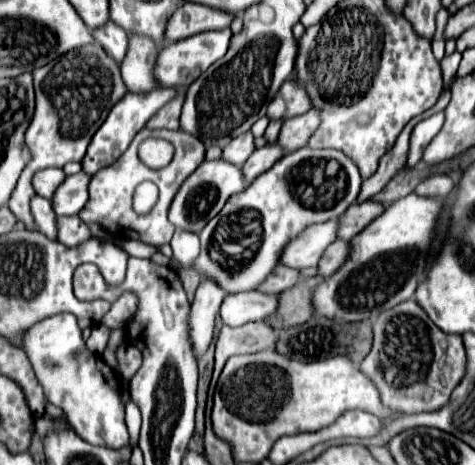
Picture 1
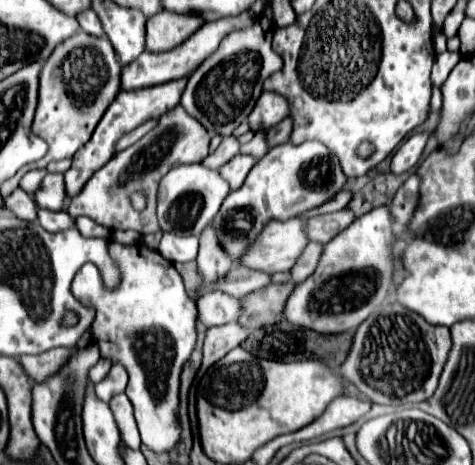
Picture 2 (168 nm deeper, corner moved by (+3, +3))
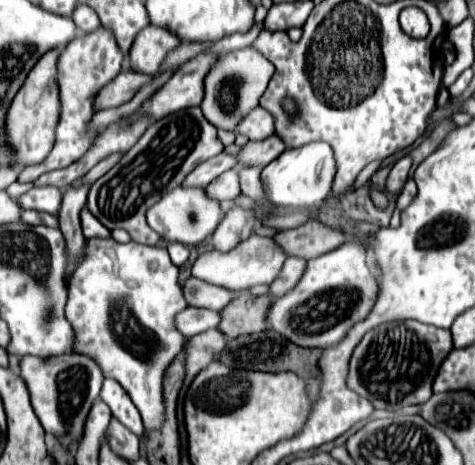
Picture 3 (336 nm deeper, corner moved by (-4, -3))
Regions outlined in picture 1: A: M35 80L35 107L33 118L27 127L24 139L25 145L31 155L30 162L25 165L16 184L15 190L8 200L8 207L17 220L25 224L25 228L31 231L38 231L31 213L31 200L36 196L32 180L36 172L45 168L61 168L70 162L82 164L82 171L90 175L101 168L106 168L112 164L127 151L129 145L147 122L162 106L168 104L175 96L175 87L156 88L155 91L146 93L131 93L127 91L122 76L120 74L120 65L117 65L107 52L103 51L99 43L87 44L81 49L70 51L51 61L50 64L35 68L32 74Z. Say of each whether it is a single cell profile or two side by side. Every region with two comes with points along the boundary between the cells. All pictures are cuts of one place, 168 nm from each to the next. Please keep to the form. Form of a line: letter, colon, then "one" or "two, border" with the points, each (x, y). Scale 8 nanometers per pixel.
A: two, border (127, 91), (110, 108), (106, 118), (92, 135), (80, 163)

